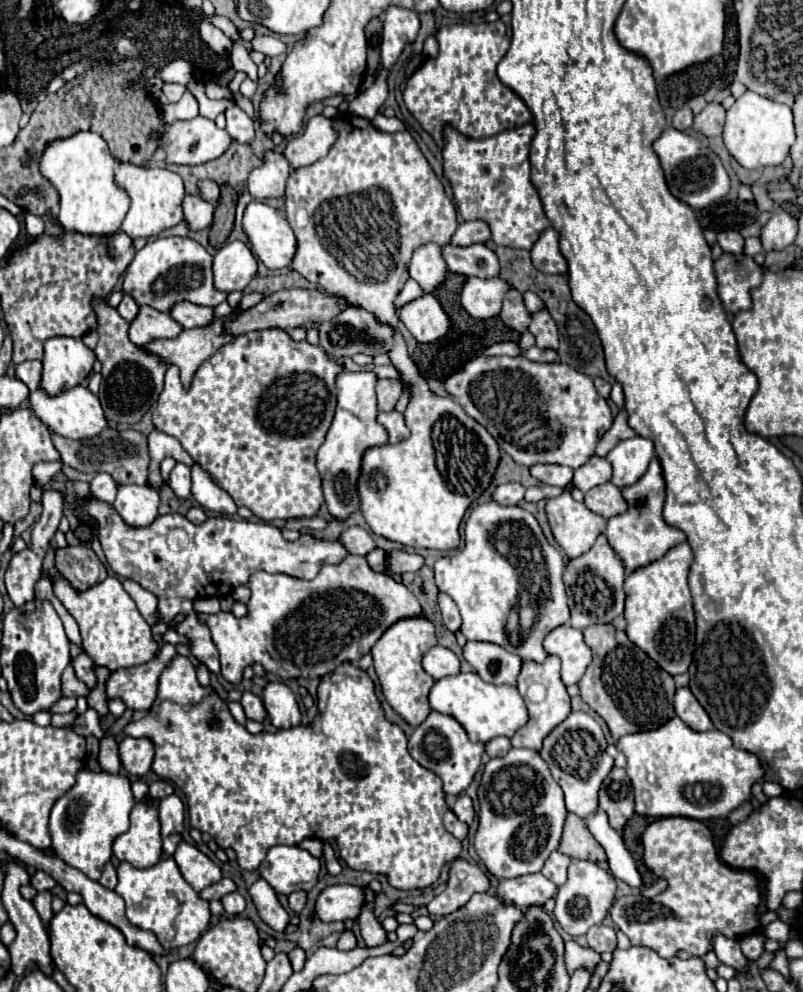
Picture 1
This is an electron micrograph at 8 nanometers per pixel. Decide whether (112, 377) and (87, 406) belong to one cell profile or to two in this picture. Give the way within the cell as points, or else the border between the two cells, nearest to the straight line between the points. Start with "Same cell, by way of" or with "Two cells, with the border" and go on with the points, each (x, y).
Two cells, with the border (97, 395), (98, 401), (100, 402), (101, 408), (103, 409), (106, 421), (109, 421), (110, 425)

